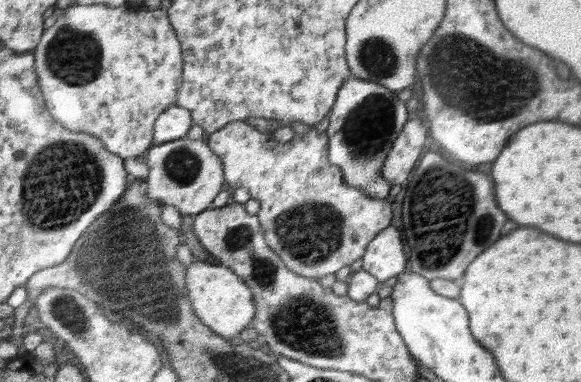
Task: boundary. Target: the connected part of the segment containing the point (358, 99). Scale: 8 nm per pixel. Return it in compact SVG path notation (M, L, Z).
M353 77L340 89L336 104L333 105L332 112L328 115L329 125L324 133L329 135L329 139L331 139L328 156L330 162L343 170L345 183L364 189L364 193L368 193L368 197L372 197L372 199L385 200L389 195L391 184L384 178L382 168L393 142L401 133L407 119L410 119L405 105L403 100L397 99L396 92L389 91L377 82Z

